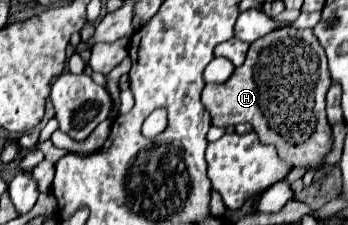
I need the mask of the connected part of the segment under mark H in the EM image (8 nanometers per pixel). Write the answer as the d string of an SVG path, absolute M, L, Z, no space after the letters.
M282 28L266 34L250 44L246 62L234 70L224 84L206 84L202 92L202 104L212 116L212 124L228 128L240 122L252 124L262 142L276 146L278 156L290 166L318 166L332 146L332 130L326 120L326 92L332 84L324 48L312 30Z

